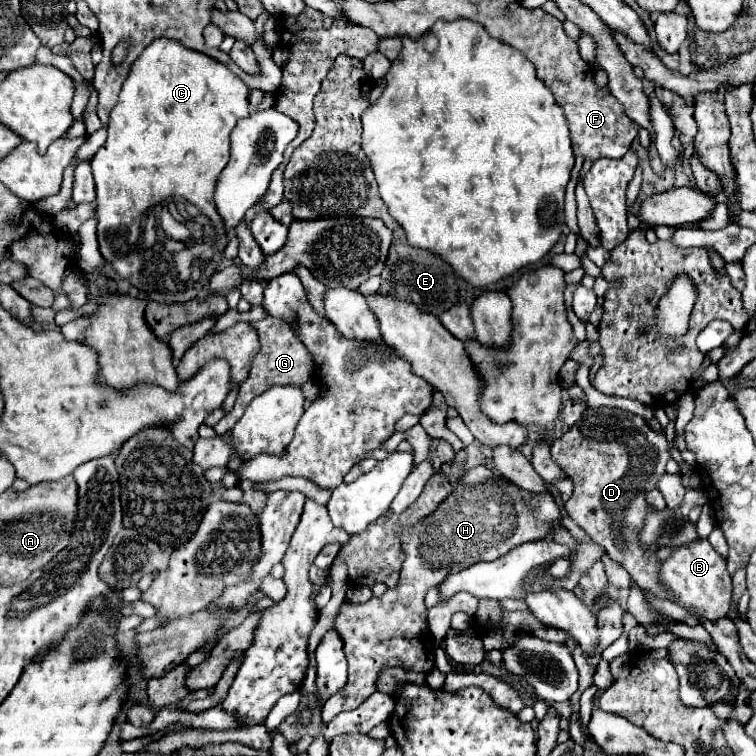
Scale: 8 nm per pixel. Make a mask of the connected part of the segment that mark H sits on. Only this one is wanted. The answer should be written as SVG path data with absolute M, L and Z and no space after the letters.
M486 465L468 469L460 477L460 485L454 487L432 515L420 519L416 525L400 529L400 543L406 559L398 585L366 603L342 603L334 619L334 629L344 641L348 685L324 703L322 721L328 723L342 711L358 709L360 703L378 691L376 681L386 665L430 673L434 669L436 645L426 625L426 591L476 561L494 561L522 543L548 537L556 523L562 523L562 513L550 491L546 491L542 499L542 495L520 489Z

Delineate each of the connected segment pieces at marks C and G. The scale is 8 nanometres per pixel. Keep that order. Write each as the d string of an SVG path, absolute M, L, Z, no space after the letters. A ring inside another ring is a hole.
M160 37L156 41L152 41L144 51L142 55L132 63L130 67L130 73L122 85L122 91L120 91L120 97L118 97L118 103L116 107L110 111L110 119L108 119L108 139L106 143L100 147L100 151L94 155L92 159L92 173L94 173L94 181L96 181L96 217L98 217L98 243L100 243L100 253L104 255L104 259L108 259L114 267L114 271L122 277L122 279L128 279L136 289L142 289L148 293L150 299L154 301L160 301L164 305L170 305L170 303L180 303L180 301L190 301L192 297L198 297L202 287L210 281L212 273L216 273L218 269L218 263L220 263L220 257L226 249L226 233L224 233L224 223L220 221L220 215L216 213L216 207L214 207L214 201L212 201L212 195L214 195L214 187L216 187L216 179L220 175L220 171L226 167L228 159L230 159L230 133L232 129L236 127L236 123L244 117L250 115L250 103L248 103L248 87L244 85L244 81L240 81L240 77L236 77L224 63L204 55L204 53L196 53L194 49L188 49L184 47L180 41L176 39L166 39L166 37ZM176 197L182 197L184 201L192 203L204 217L208 217L210 223L202 223L200 227L204 227L204 235L196 237L192 235L190 239L186 239L184 243L170 243L172 241L168 235L164 235L164 239L160 239L160 233L158 233L158 239L154 243L154 207L164 207L168 201L176 199Z
M266 317L262 321L256 321L252 323L252 327L258 331L258 337L260 337L260 351L258 355L254 357L252 361L252 369L250 369L250 375L248 379L240 385L240 393L238 393L238 399L234 403L234 409L222 417L214 429L232 429L232 425L242 417L246 405L260 393L264 393L268 387L272 385L302 385L306 383L312 373L314 373L314 361L312 361L312 355L308 353L308 349L298 341L298 337L294 335L294 331L290 329L288 323L280 321L278 317Z

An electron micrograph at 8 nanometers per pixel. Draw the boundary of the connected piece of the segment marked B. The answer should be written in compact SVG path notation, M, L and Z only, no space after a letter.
M700 539L696 545L686 545L684 549L672 551L672 555L658 569L658 581L676 605L698 619L704 617L716 623L728 615L732 599L732 577L726 571L726 559L712 549L708 539Z

